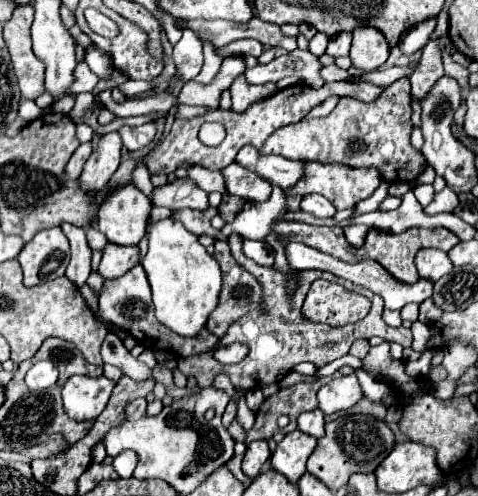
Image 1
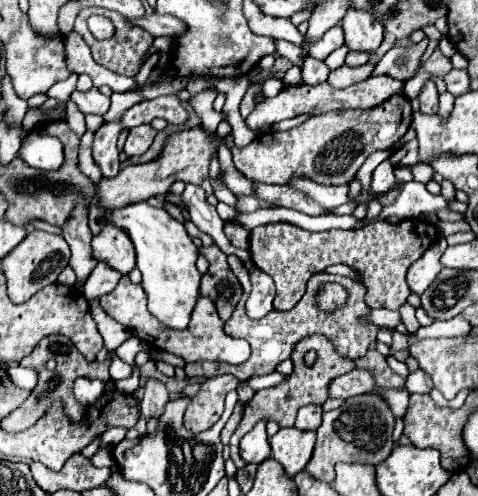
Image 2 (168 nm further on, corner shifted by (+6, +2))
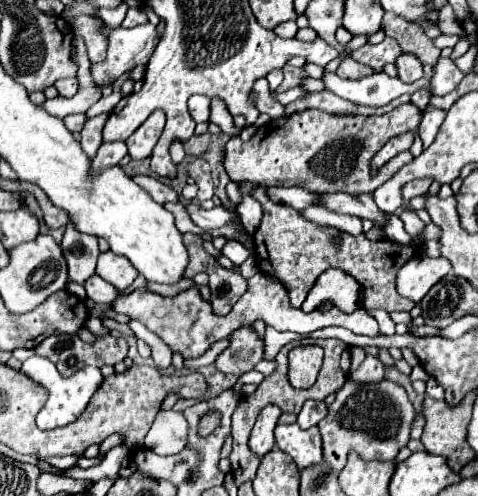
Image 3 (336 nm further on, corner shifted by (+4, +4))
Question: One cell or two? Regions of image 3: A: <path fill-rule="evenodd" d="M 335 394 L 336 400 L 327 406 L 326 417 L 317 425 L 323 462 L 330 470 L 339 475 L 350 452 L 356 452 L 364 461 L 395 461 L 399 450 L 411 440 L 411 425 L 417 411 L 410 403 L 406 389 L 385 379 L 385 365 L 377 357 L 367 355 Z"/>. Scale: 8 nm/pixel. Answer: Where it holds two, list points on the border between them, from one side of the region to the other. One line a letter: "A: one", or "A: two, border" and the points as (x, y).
A: two, border (347, 379), (359, 384), (372, 383), (384, 379)

